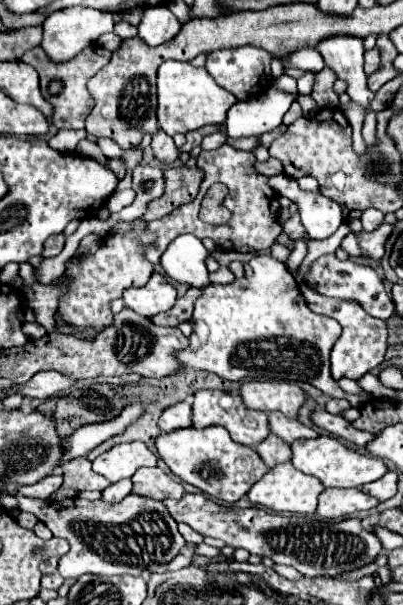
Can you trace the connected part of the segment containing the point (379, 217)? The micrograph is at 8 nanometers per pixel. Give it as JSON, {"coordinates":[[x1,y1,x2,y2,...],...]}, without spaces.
{"coordinates":[[369,207,369,209,365,209,361,213,361,223,363,223,365,231,373,231,373,229,377,229,377,225,383,223,383,213,373,209,373,207]]}

